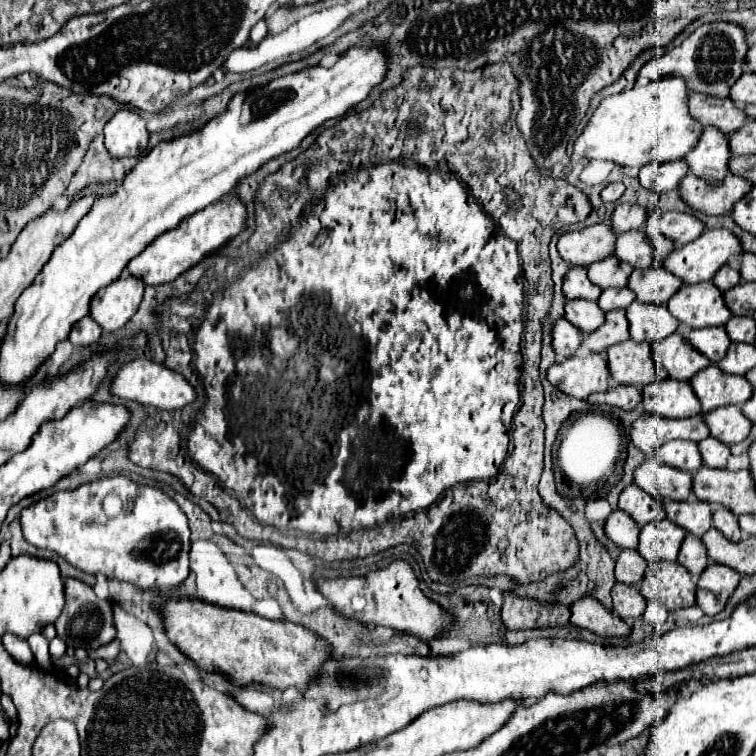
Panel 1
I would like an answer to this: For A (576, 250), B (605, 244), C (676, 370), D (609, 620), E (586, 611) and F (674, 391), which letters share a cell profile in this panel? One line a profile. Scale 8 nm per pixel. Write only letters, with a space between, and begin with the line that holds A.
A B
C
D E
F

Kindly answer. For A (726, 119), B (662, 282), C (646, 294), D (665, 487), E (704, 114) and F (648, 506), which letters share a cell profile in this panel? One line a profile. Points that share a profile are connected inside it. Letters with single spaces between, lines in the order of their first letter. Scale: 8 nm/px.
A E
B C
D
F

